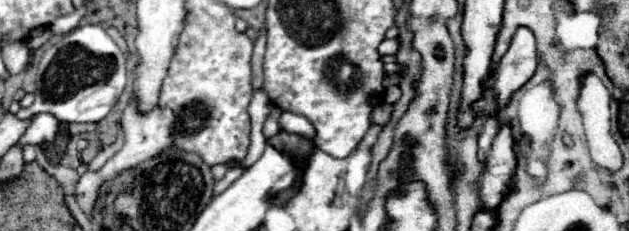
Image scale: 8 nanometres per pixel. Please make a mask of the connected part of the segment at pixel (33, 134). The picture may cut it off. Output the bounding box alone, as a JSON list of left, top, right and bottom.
[19,113,59,145]

